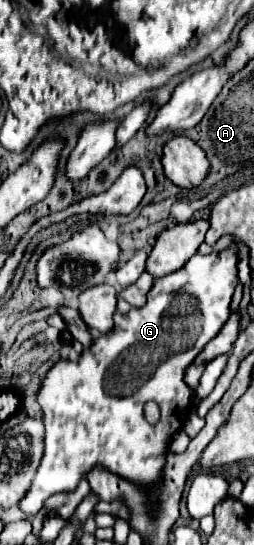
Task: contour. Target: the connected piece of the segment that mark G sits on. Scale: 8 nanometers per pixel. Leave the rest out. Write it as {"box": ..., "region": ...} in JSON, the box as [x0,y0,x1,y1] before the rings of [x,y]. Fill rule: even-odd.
{"box":[20,248,238,514],"region":[[[228,248],[212,254],[194,254],[180,270],[164,278],[156,278],[148,300],[142,308],[132,308],[120,320],[120,312],[114,314],[114,330],[94,339],[78,360],[58,360],[44,376],[38,390],[38,404],[44,414],[46,426],[46,450],[34,482],[22,498],[20,508],[28,514],[36,514],[46,498],[76,490],[78,482],[86,474],[100,466],[136,486],[148,494],[156,494],[162,486],[162,474],[166,464],[168,444],[174,434],[182,428],[182,416],[190,408],[194,398],[194,388],[184,382],[185,370],[196,356],[204,350],[206,342],[218,334],[230,316],[232,294],[238,286],[238,252]],[[154,400],[160,406],[162,418],[156,426],[148,424],[144,418],[144,404]]]}

